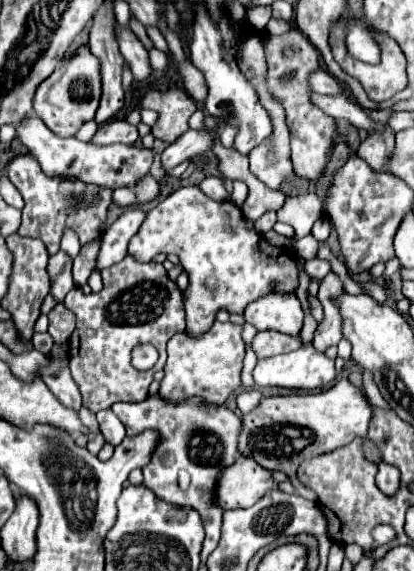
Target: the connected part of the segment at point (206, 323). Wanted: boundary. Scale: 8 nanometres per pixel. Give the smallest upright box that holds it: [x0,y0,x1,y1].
[128,187,298,337]

